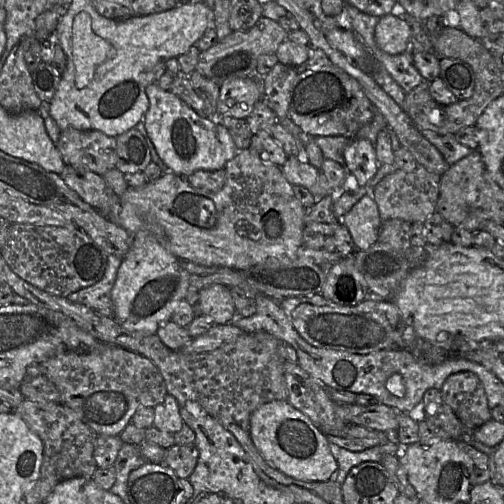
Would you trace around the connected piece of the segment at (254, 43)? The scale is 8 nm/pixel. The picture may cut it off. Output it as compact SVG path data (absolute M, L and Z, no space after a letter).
M262 16L253 27L244 31L232 31L209 49L200 51L196 70L218 85L238 78L255 78L257 61L261 55L275 54L287 39L288 32L277 21Z

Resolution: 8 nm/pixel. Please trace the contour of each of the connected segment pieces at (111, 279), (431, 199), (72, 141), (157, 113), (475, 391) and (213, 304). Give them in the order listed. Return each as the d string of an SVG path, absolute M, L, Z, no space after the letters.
M109 254L107 268L103 278L91 286L71 293L66 298L72 302L90 307L103 316L114 318L111 291L114 286L121 261L122 258L119 258L114 254Z
M422 165L412 172L396 170L387 175L373 190L372 198L376 202L383 222L401 219L410 223L424 223L436 212L439 198L440 176L429 172Z
M65 129L56 145L65 165L83 166L102 176L116 165L116 137L99 130Z
M157 82L146 87L149 108L143 121L149 137L163 162L179 176L187 177L196 170L224 169L238 150L228 130L189 107L179 97L160 88Z
M464 371L453 374L439 391L443 404L452 409L468 431L492 419L485 389L475 373Z
M211 284L199 290L199 305L202 315L214 324L227 324L237 317L229 287Z

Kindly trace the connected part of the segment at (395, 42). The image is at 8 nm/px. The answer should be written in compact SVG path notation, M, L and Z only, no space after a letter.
M384 15L375 27L374 38L379 49L389 55L397 55L410 47L411 26L403 17Z

